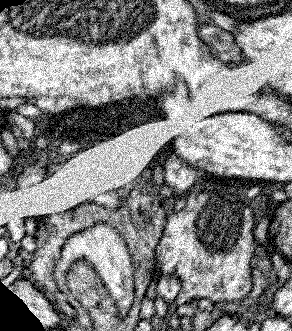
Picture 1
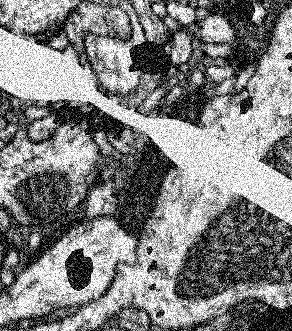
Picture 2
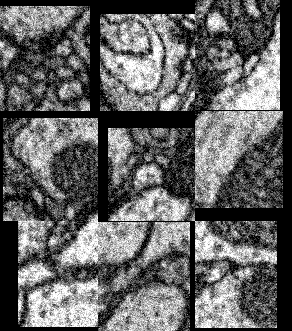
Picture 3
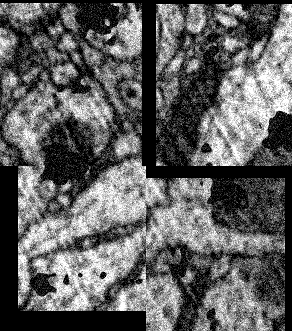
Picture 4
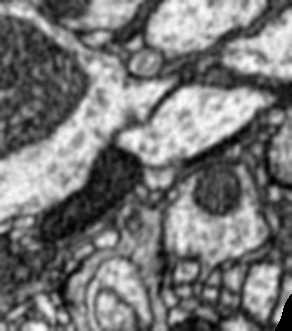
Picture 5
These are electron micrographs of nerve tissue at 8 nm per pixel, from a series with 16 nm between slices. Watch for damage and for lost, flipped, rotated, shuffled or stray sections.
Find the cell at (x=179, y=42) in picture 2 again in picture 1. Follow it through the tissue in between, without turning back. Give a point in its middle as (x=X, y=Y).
(x=33, y=175)

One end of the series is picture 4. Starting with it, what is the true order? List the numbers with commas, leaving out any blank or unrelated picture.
4, 2, 1, 3, 5

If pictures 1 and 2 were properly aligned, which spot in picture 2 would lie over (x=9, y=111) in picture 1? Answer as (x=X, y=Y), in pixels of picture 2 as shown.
(x=240, y=67)

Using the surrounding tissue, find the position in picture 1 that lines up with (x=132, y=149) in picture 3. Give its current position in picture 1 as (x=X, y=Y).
(x=172, y=216)

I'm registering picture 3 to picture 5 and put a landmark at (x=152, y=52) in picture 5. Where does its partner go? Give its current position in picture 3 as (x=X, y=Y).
(x=173, y=279)

